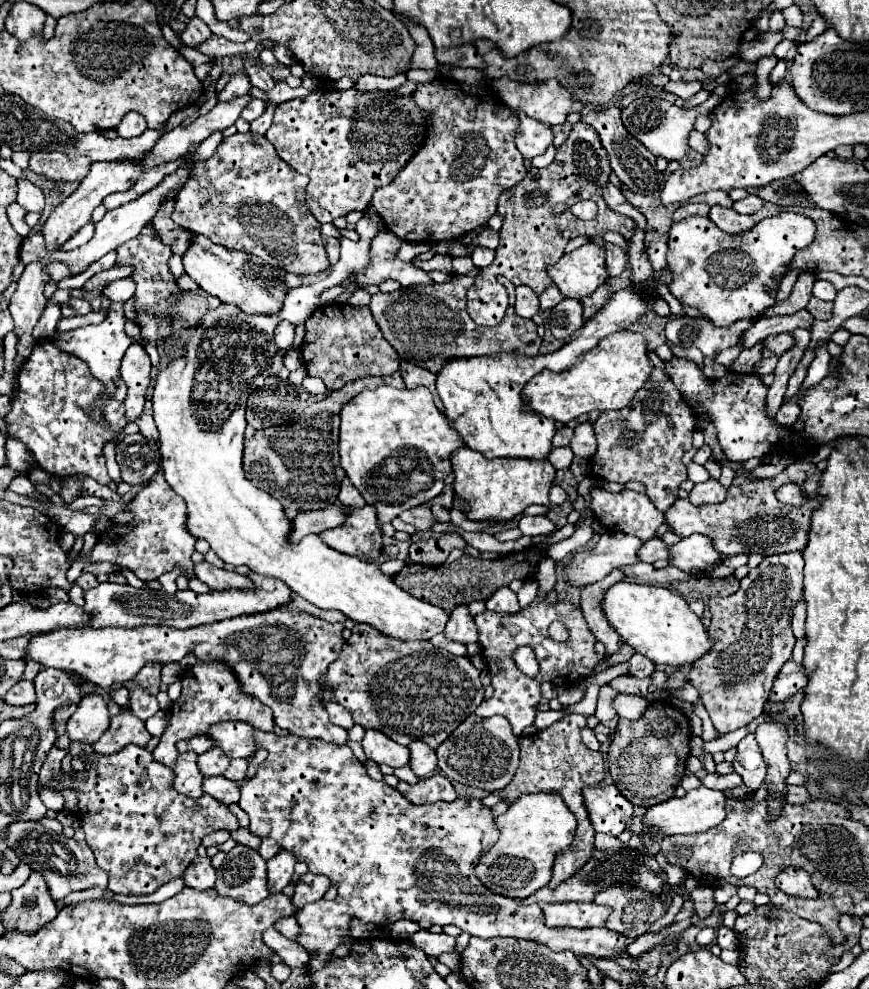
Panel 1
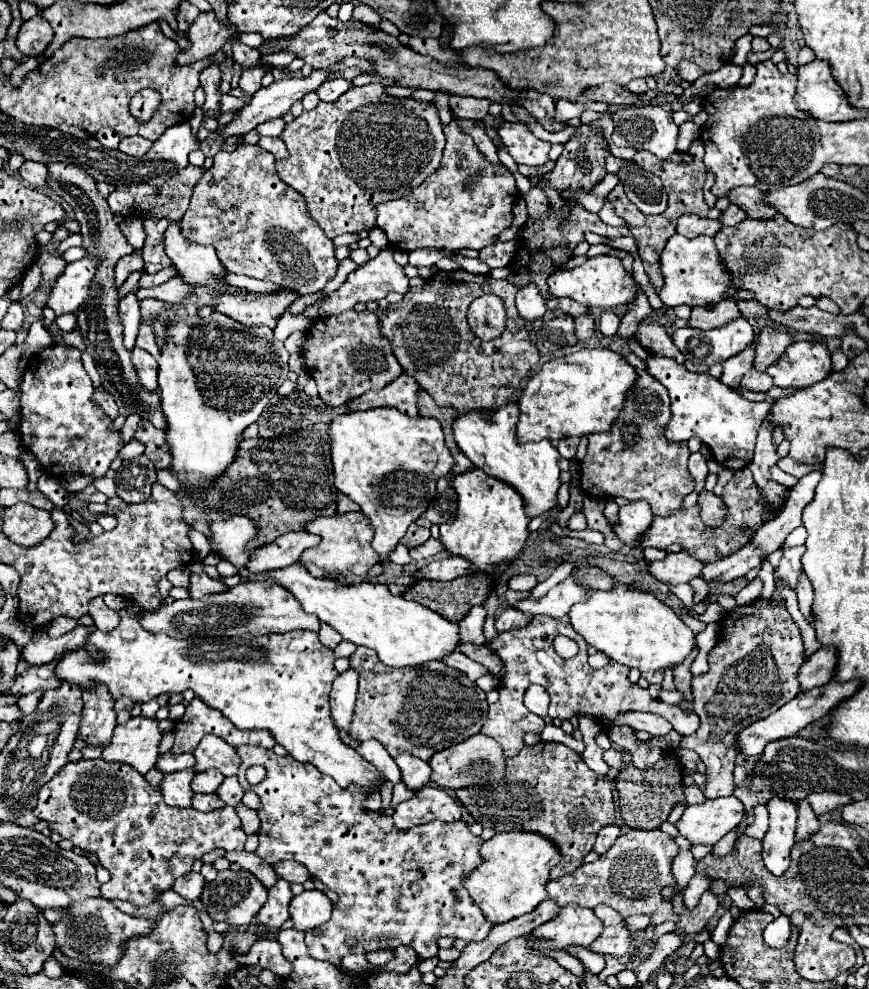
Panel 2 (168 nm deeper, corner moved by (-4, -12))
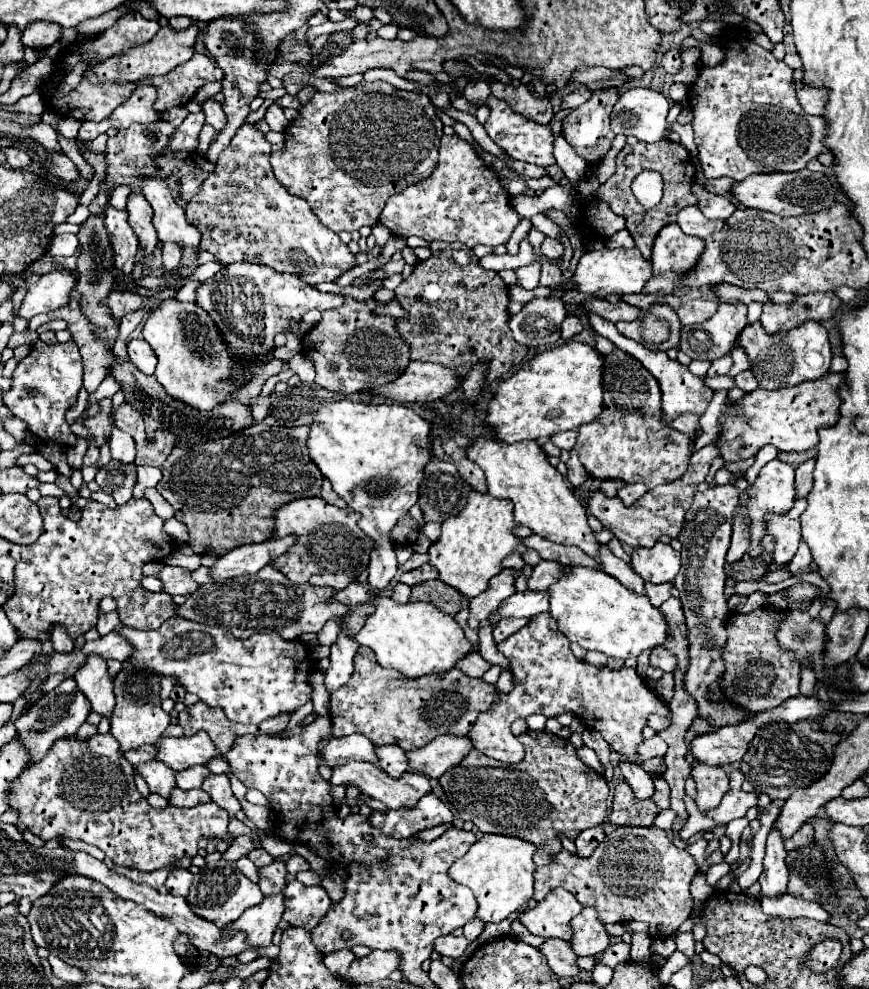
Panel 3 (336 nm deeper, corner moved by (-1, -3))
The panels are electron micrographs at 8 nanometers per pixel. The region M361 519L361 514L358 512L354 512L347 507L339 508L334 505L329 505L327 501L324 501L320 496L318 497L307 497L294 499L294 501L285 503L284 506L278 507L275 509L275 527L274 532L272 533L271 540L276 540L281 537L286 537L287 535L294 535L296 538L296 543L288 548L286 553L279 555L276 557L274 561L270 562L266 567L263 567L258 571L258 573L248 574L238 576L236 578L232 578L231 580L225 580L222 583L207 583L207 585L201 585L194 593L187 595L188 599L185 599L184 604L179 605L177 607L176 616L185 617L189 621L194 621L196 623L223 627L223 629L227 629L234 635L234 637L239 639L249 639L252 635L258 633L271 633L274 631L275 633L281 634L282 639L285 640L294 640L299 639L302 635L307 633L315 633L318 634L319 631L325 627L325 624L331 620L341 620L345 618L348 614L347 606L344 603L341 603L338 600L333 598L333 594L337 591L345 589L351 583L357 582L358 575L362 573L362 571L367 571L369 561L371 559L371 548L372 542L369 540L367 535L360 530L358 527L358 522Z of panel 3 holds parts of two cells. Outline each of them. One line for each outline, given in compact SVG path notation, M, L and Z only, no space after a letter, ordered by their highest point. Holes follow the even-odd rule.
M320 496L294 499L292 502L285 503L284 506L275 509L275 527L271 540L294 535L296 543L291 545L286 553L276 557L269 565L288 577L291 583L329 586L334 587L334 590L337 591L345 589L351 583L357 582L356 579L362 571L367 571L371 559L372 542L358 527L357 521L360 519L361 514L358 512L354 512L347 507L339 508L329 505Z
M268 564L258 573L201 585L194 593L187 595L184 604L177 607L176 616L223 627L239 639L274 631L281 634L282 639L294 640L307 633L318 634L328 621L347 616L347 606L333 598L335 593L334 587L291 583L288 577Z

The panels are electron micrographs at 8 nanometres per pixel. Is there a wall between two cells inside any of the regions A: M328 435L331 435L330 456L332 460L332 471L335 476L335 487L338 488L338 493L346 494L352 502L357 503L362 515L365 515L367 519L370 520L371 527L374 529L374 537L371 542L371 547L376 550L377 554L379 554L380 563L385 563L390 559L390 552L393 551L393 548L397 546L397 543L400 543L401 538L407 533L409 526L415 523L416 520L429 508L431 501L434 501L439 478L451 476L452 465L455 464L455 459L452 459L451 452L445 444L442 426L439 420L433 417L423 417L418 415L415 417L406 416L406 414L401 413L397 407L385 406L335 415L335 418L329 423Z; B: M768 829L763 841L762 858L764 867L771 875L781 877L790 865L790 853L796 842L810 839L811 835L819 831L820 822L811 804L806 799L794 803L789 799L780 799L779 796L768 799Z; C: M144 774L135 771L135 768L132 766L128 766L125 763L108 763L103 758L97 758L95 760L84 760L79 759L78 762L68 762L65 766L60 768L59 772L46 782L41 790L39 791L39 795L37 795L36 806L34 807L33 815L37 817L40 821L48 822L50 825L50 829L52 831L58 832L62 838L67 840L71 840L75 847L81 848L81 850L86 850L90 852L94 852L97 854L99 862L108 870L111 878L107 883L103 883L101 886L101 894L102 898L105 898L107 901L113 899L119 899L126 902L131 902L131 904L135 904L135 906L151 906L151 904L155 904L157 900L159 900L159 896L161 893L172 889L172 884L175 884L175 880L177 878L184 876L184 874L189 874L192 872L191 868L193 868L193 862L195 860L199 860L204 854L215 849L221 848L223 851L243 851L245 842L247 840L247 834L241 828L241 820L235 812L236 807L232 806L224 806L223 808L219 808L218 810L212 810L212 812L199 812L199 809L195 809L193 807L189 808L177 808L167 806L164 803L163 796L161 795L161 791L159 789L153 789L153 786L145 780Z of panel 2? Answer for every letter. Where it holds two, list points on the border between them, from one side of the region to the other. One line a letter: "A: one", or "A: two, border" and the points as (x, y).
A: one
B: two, border (797, 803), (794, 833), (796, 841)
C: one

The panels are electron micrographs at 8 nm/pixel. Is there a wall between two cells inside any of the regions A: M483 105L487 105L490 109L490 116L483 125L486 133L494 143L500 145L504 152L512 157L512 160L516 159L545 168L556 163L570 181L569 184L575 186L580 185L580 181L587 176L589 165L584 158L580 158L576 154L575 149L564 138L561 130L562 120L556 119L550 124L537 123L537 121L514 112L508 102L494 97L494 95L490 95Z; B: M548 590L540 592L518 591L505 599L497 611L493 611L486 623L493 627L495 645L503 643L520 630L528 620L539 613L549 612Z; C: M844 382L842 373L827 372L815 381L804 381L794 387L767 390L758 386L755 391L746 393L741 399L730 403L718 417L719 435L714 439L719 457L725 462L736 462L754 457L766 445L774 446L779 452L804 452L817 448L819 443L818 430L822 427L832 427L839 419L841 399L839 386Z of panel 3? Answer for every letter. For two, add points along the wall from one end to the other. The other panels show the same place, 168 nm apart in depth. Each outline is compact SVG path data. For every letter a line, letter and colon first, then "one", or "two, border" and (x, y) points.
A: two, border (549, 124), (554, 138), (553, 155), (555, 162)
B: two, border (528, 619), (524, 617), (503, 618), (494, 628)
C: one

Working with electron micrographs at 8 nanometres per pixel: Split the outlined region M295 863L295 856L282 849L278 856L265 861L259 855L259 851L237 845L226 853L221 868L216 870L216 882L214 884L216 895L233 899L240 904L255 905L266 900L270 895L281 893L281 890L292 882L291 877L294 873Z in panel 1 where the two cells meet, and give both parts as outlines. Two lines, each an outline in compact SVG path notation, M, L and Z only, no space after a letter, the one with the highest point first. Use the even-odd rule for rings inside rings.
M235 846L226 853L221 868L216 870L214 889L216 895L249 906L266 900L270 896L267 891L267 861L259 851Z
M282 849L278 856L267 861L267 891L270 895L281 893L292 882L295 863L295 856Z

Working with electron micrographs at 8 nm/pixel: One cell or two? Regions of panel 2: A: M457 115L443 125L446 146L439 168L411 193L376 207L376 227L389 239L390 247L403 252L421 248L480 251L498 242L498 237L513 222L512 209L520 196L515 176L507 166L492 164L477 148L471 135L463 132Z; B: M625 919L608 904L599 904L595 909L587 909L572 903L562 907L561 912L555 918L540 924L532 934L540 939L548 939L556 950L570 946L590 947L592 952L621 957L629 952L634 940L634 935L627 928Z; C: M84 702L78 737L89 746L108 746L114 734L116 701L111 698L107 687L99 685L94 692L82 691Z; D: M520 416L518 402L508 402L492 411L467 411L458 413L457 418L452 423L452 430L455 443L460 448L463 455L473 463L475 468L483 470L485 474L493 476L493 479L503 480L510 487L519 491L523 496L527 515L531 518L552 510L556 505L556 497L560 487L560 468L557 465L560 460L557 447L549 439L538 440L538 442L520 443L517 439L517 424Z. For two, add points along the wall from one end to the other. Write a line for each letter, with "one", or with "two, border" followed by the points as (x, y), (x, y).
A: one
B: two, border (593, 909), (592, 911), (602, 924), (603, 929), (590, 946)
C: one
D: one

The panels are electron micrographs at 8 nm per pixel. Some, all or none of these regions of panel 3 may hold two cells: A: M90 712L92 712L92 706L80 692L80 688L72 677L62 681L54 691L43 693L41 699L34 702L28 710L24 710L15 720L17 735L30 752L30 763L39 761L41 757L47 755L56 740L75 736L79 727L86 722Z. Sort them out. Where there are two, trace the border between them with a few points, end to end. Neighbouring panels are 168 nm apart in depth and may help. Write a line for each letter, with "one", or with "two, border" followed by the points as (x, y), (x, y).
A: one

